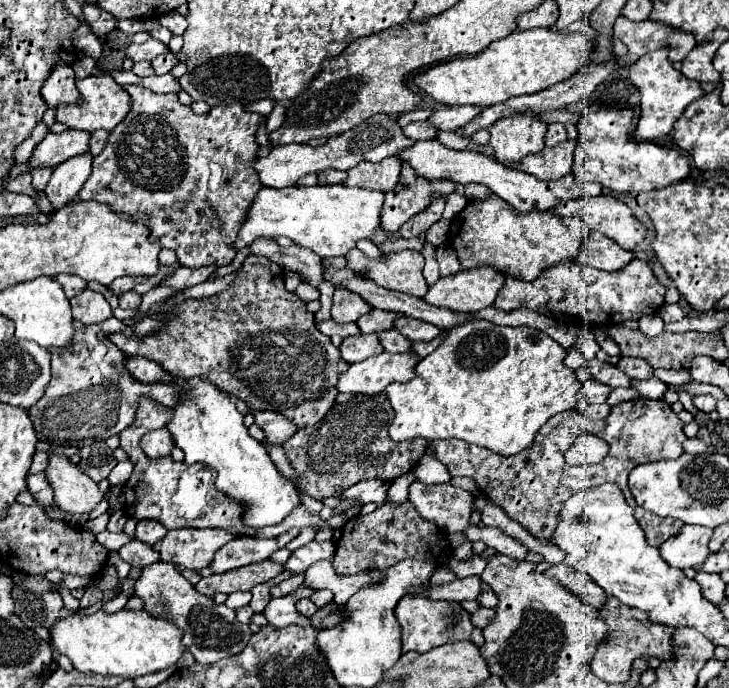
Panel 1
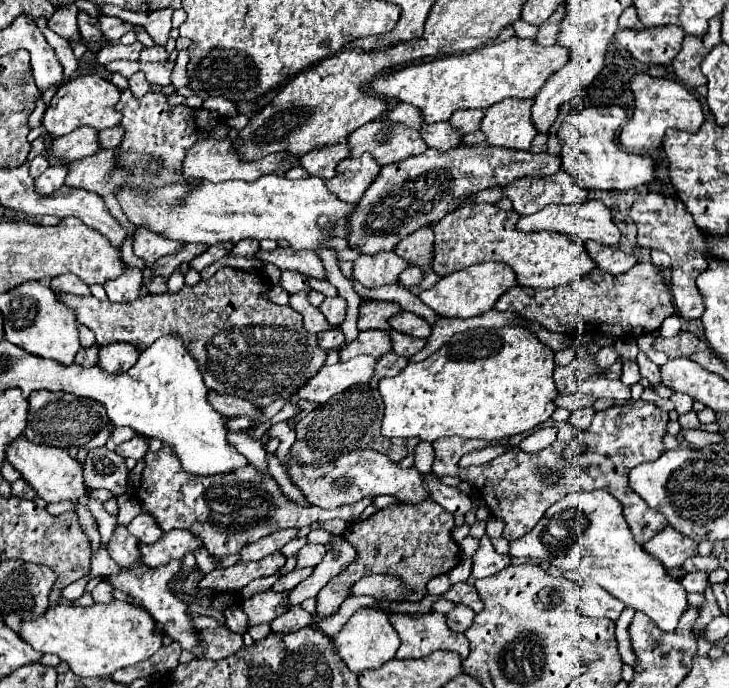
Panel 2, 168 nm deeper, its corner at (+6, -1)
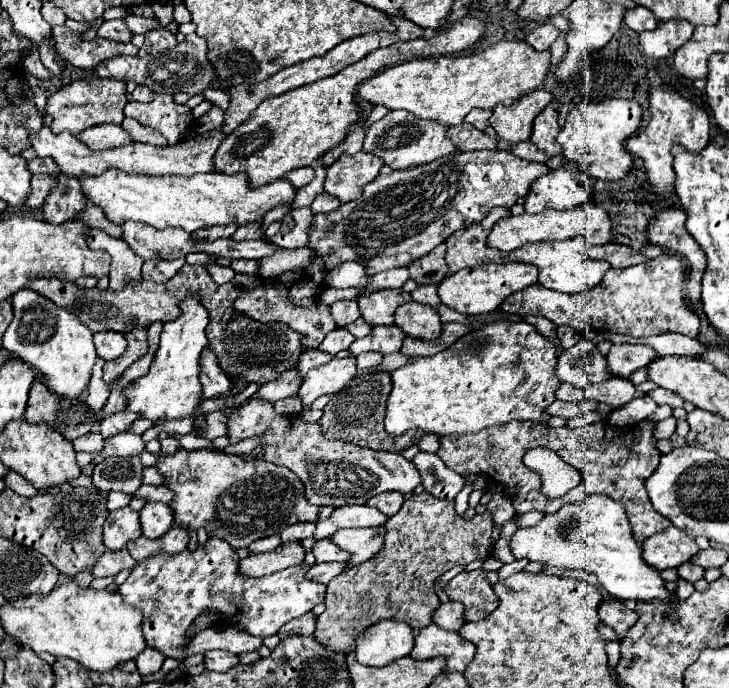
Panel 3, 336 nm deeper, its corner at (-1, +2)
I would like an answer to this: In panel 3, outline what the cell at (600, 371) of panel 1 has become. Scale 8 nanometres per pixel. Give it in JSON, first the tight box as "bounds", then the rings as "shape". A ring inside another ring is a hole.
{"bounds":[585,377,641,409],"shape":[[[611,377],[603,383],[595,383],[585,389],[587,399],[593,399],[597,403],[607,403],[611,409],[619,409],[639,395],[641,393],[635,389],[635,385],[623,377]]]}

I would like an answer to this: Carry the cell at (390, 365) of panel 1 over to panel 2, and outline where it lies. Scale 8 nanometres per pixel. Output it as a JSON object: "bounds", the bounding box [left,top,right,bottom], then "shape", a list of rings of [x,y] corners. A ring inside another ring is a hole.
{"bounds":[298,356,376,402],"shape":[[[358,356],[348,362],[338,362],[334,366],[324,366],[314,378],[308,380],[304,388],[298,390],[298,400],[314,400],[326,402],[332,396],[344,392],[346,388],[358,384],[370,384],[376,374],[376,358],[374,356]]]}

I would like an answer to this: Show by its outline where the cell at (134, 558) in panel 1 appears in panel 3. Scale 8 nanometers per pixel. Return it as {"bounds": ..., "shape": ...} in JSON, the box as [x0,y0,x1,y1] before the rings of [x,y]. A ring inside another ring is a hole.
{"bounds":[103,505,141,549],"shape":[[[129,505],[117,511],[111,511],[103,527],[103,537],[109,549],[123,549],[127,541],[141,537],[139,513],[133,511]]]}

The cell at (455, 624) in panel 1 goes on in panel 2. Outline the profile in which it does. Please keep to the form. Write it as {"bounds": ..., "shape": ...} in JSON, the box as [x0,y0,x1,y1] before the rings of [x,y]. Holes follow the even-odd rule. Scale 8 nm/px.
{"bounds":[390,610,470,658],"shape":[[[434,610],[426,614],[398,612],[390,614],[390,622],[402,640],[396,658],[424,658],[434,650],[454,650],[466,658],[470,652],[468,638],[450,630],[446,614]]]}

